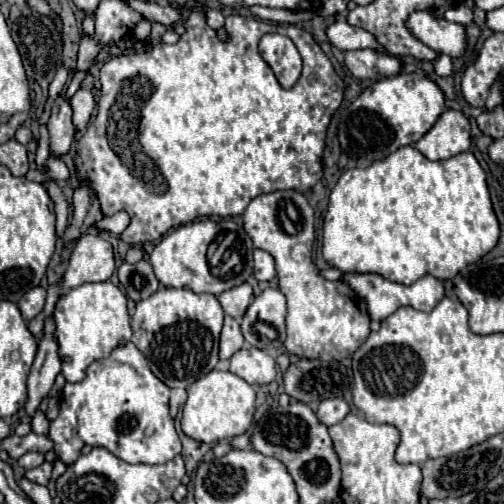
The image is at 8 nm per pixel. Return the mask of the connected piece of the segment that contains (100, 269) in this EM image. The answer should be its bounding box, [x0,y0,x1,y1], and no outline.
[46,234,116,304]

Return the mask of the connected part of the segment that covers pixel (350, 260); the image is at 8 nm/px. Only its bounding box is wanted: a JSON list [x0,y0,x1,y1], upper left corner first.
[322,146,500,284]

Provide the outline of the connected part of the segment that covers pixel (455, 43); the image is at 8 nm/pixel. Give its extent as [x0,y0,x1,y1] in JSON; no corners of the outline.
[408,12,466,58]

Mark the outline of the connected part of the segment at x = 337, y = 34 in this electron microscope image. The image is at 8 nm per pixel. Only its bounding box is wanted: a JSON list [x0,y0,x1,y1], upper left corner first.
[326,22,378,50]

